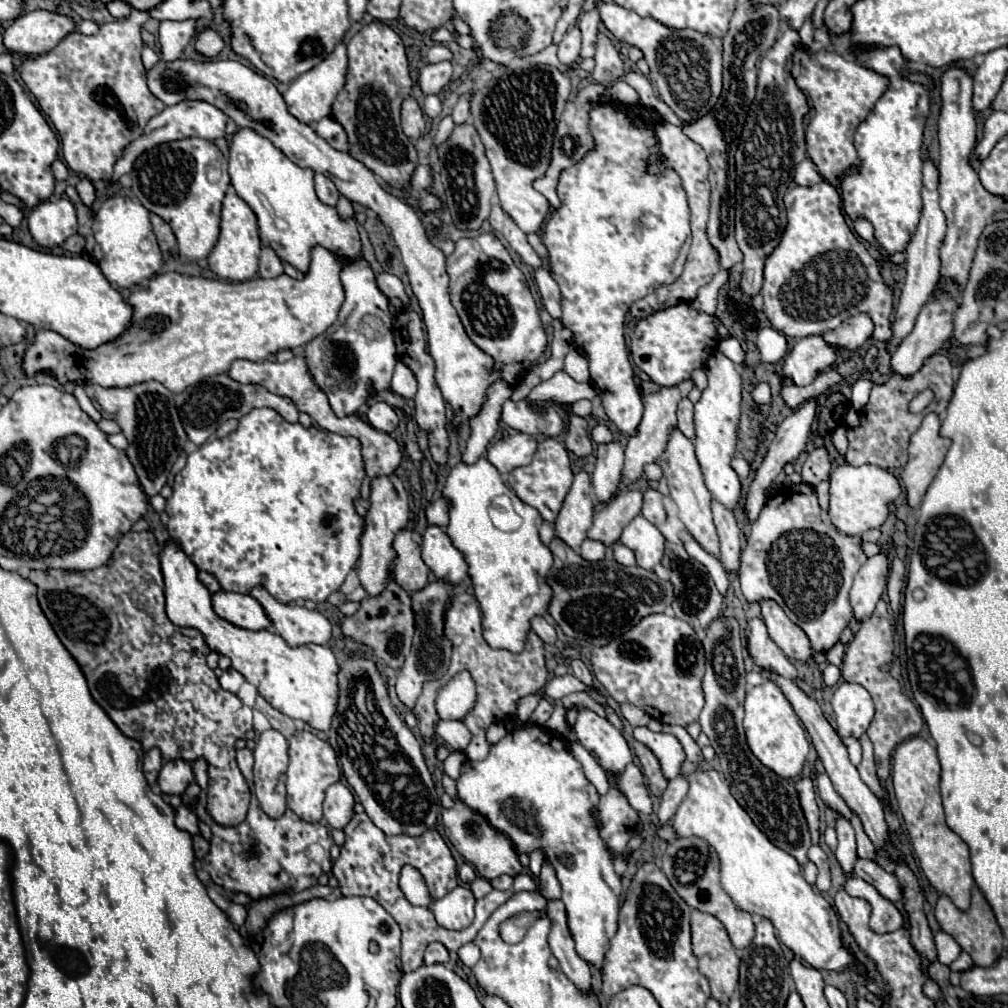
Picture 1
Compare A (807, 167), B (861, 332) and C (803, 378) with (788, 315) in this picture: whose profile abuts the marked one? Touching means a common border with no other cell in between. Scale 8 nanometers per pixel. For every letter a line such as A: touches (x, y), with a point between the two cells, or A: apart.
A: touches (808, 185)
B: touches (855, 315)
C: touches (808, 335)

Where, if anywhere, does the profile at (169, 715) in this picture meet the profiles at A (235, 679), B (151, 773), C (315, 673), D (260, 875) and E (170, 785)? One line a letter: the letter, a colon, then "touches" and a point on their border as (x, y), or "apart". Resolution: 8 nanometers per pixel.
A: touches (225, 689)
B: touches (157, 750)
C: touches (165, 606)
D: touches (208, 791)
E: touches (177, 759)

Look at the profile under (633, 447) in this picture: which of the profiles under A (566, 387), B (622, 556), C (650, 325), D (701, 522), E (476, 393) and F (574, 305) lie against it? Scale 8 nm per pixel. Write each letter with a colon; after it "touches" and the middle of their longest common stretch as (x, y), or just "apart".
A: apart
B: apart
C: touches (676, 385)
D: touches (666, 444)
E: apart
F: touches (641, 416)

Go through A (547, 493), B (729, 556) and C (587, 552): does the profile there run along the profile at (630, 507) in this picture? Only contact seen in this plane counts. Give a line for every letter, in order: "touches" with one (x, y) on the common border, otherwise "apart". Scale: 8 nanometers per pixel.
A: apart
B: apart
C: touches (599, 540)

